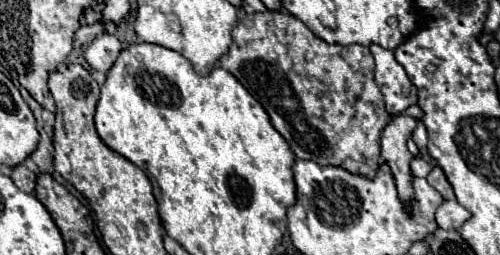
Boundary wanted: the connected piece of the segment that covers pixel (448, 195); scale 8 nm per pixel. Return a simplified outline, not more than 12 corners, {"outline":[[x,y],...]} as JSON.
{"outline":[[440,166],[432,168],[428,182],[444,200],[454,198],[450,182]]}

